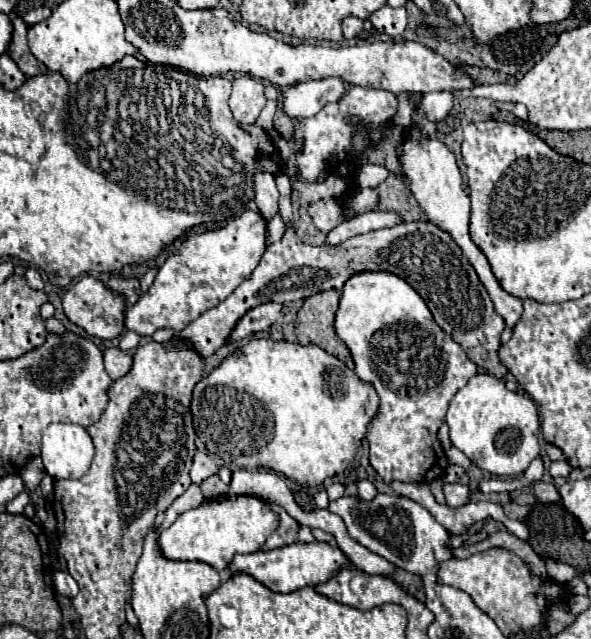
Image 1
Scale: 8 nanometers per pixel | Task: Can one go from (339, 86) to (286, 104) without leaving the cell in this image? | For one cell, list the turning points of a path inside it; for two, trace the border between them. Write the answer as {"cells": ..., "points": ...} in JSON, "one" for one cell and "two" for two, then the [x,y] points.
{"cells":"one","points":[[318,86]]}

